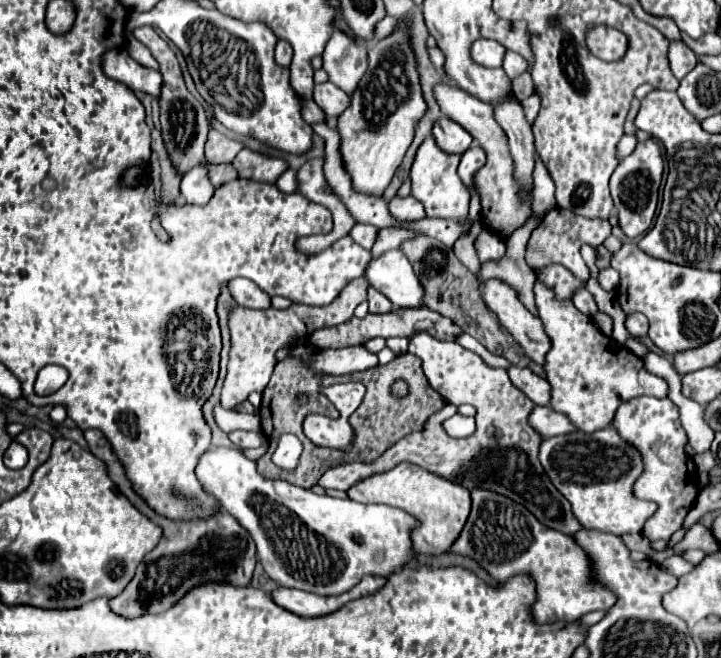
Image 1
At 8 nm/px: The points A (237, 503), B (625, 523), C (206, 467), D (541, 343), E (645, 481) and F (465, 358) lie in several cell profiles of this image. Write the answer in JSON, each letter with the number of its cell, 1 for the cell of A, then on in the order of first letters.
{"A":1,"B":2,"C":1,"D":3,"E":4,"F":5}

